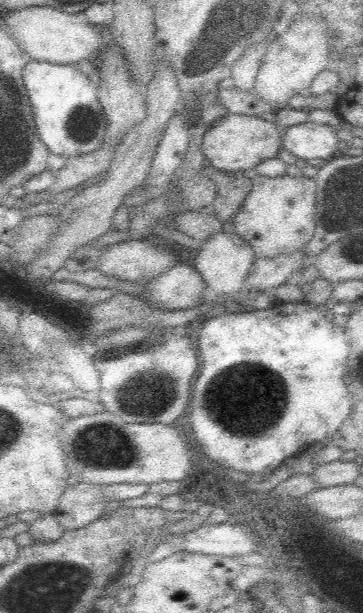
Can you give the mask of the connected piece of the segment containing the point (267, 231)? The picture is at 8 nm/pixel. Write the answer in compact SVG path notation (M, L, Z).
M260 174L251 180L251 190L233 217L234 231L248 241L256 258L272 258L304 248L312 239L316 225L315 178L307 176L264 177Z

